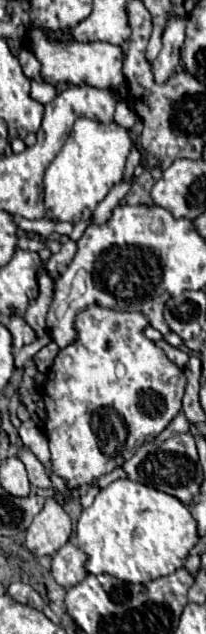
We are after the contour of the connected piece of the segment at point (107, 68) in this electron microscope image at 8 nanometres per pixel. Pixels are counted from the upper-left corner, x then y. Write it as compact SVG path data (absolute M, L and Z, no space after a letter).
M35 27L27 35L29 41L29 51L37 57L41 63L41 77L45 83L57 85L57 83L67 83L67 85L91 85L99 89L107 87L119 87L125 77L121 73L121 63L123 63L123 51L117 45L111 43L79 43L79 41L59 41L51 39L43 33L43 29Z

